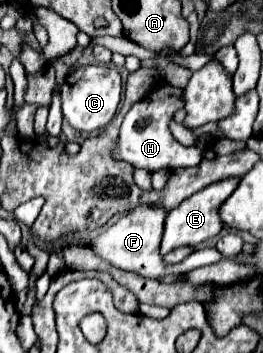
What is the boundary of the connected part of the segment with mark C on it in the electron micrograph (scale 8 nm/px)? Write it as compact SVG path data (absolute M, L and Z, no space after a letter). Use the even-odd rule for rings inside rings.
M90 65L84 71L84 77L70 85L64 83L60 89L62 95L62 115L68 119L68 123L84 133L92 133L96 129L106 127L112 117L116 115L118 103L120 103L120 93L122 93L122 81L120 81L120 73L116 67L112 65Z

